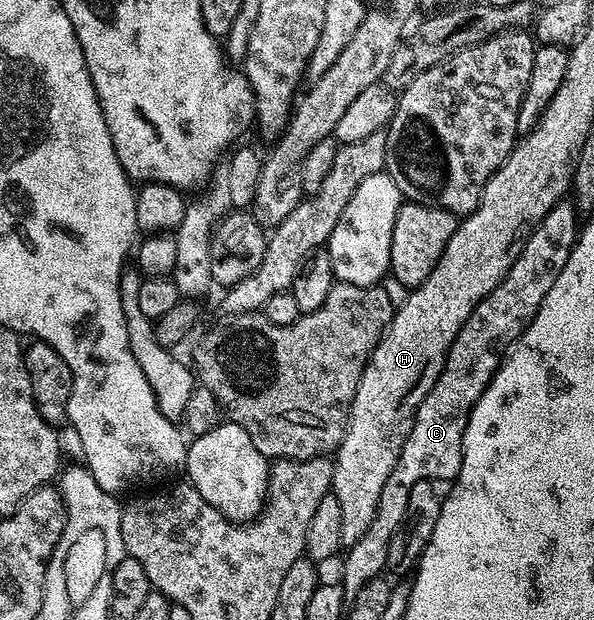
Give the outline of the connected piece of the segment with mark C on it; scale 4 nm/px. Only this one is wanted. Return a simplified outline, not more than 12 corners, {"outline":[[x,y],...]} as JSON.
{"outline":[[548,210],[461,321],[362,539],[350,603],[388,564],[414,483],[455,478],[468,417],[550,295],[578,210]]}

